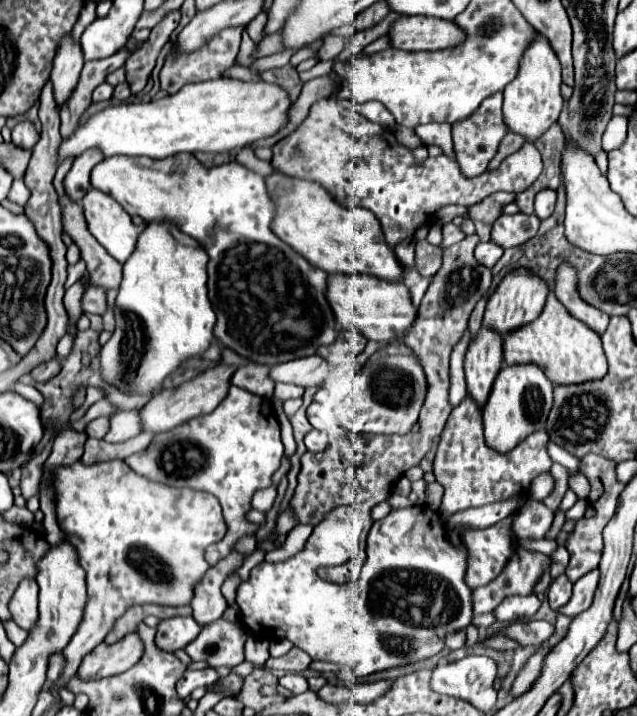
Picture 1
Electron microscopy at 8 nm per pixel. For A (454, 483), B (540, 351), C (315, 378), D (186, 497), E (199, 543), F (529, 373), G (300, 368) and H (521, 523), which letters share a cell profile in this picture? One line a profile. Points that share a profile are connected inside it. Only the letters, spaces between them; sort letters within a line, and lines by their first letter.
A
B
C G
D E
F
H

